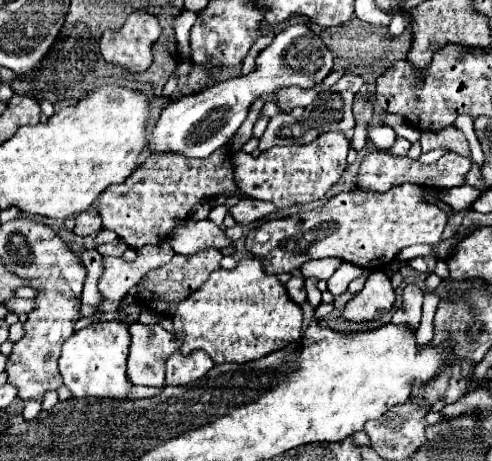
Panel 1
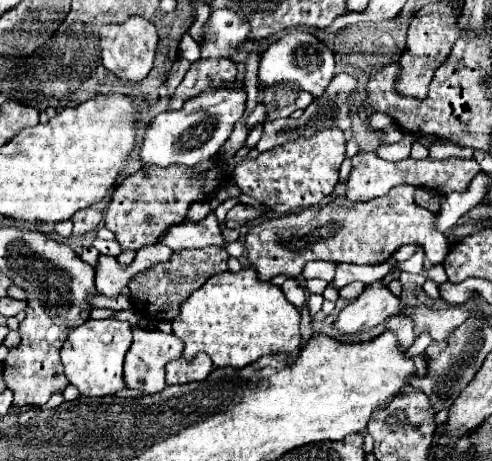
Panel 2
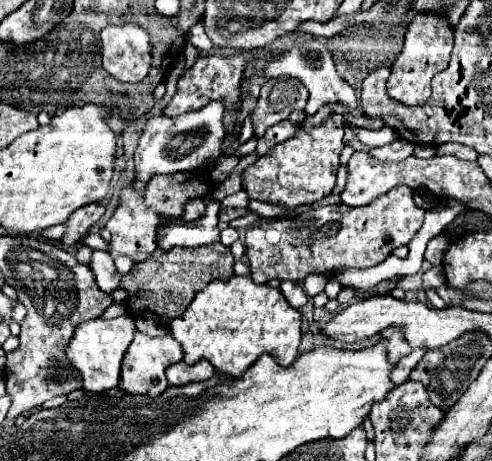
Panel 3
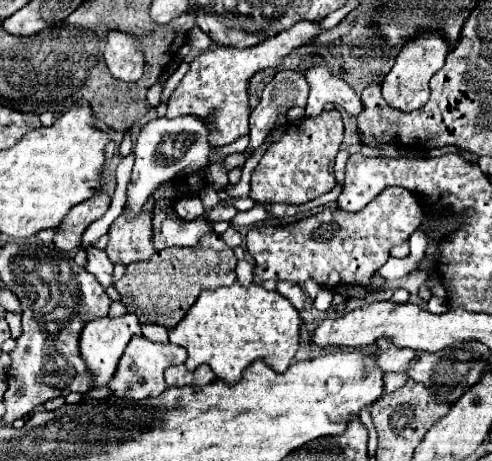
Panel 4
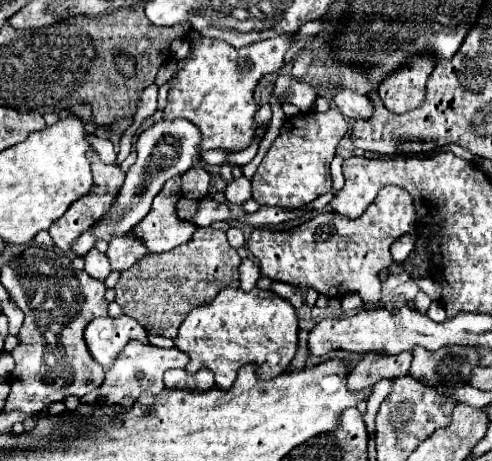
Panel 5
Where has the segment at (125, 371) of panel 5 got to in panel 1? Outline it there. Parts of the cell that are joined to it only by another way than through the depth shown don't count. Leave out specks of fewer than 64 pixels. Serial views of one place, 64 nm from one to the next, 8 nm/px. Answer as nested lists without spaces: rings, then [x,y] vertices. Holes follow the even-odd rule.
[[[130,324],[130,336],[132,336],[132,344],[130,344],[130,354],[128,354],[128,380],[130,384],[136,386],[166,386],[164,384],[164,364],[168,360],[168,356],[172,356],[176,350],[180,350],[180,340],[172,334],[166,332],[162,326],[158,324]]]

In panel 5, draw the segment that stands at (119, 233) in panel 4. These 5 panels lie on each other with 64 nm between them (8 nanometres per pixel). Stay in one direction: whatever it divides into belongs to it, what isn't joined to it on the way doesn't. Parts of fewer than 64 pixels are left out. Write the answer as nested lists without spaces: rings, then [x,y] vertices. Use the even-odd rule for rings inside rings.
[[[118,236],[110,240],[106,256],[110,258],[110,266],[116,272],[128,270],[134,262],[138,262],[146,254],[146,246],[140,240],[134,240],[130,236]]]

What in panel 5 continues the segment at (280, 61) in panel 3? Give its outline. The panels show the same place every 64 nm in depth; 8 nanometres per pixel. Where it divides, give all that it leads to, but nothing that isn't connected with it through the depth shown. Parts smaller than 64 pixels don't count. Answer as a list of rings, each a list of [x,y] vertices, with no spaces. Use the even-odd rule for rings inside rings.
[[[338,90],[336,92],[336,106],[346,118],[352,118],[352,120],[358,120],[358,118],[368,120],[374,112],[372,100],[368,96],[360,96],[352,90]]]

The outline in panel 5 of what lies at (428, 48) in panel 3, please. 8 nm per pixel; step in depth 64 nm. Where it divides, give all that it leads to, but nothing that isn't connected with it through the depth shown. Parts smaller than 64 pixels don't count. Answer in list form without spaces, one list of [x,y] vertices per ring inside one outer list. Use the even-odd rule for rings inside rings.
[[[430,56],[412,58],[408,66],[400,68],[378,86],[382,104],[394,114],[404,114],[418,108],[418,104],[424,100],[426,80],[432,74],[434,66],[436,60]]]

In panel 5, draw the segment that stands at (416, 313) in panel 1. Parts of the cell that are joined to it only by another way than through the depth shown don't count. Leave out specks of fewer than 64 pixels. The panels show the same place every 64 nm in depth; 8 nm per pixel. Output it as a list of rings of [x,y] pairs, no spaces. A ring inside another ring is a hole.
[[[400,352],[398,356],[364,356],[348,376],[348,388],[352,392],[364,388],[364,386],[374,386],[382,378],[392,378],[392,376],[404,376],[408,374],[412,362],[412,352]]]

